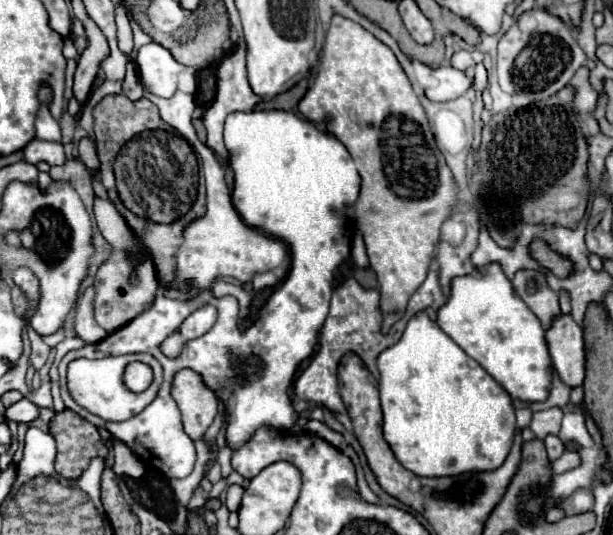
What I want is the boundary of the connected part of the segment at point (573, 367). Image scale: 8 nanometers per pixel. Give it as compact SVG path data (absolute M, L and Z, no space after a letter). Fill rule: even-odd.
M559 314L545 332L545 340L553 358L553 368L561 380L575 388L585 378L585 352L583 352L583 330L571 314Z

